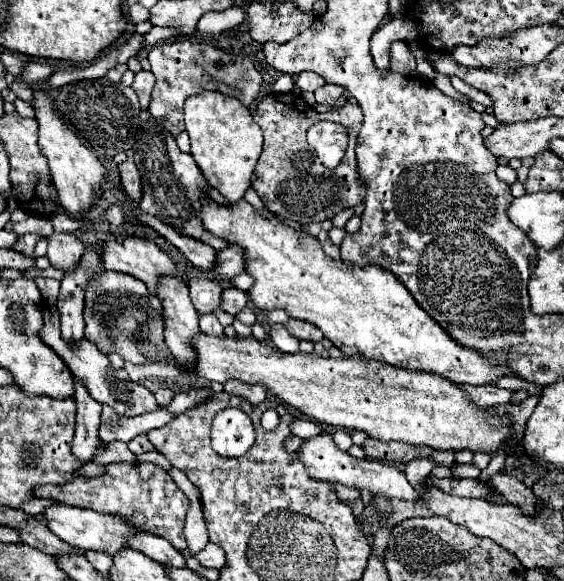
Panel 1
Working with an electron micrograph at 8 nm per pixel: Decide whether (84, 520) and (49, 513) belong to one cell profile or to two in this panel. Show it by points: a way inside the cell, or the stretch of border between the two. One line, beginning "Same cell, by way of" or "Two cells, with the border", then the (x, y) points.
Same cell, by way of (67, 516)

